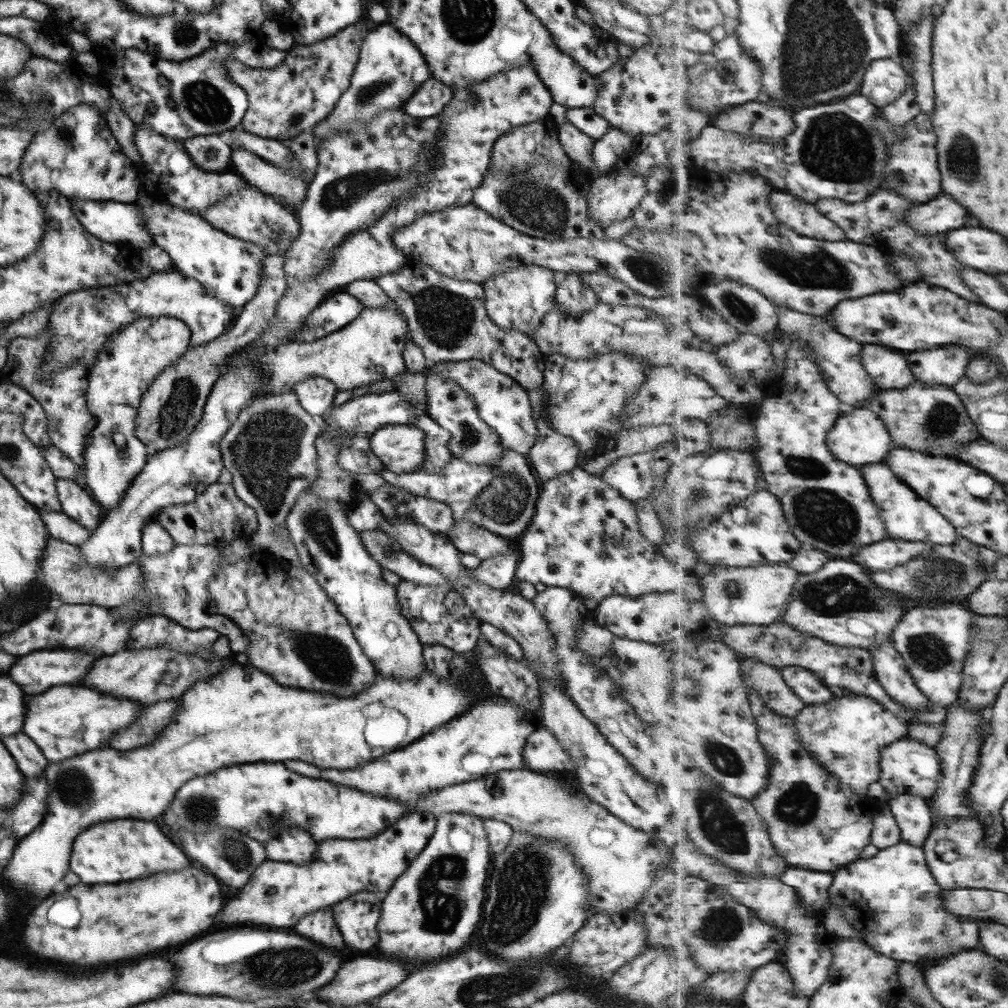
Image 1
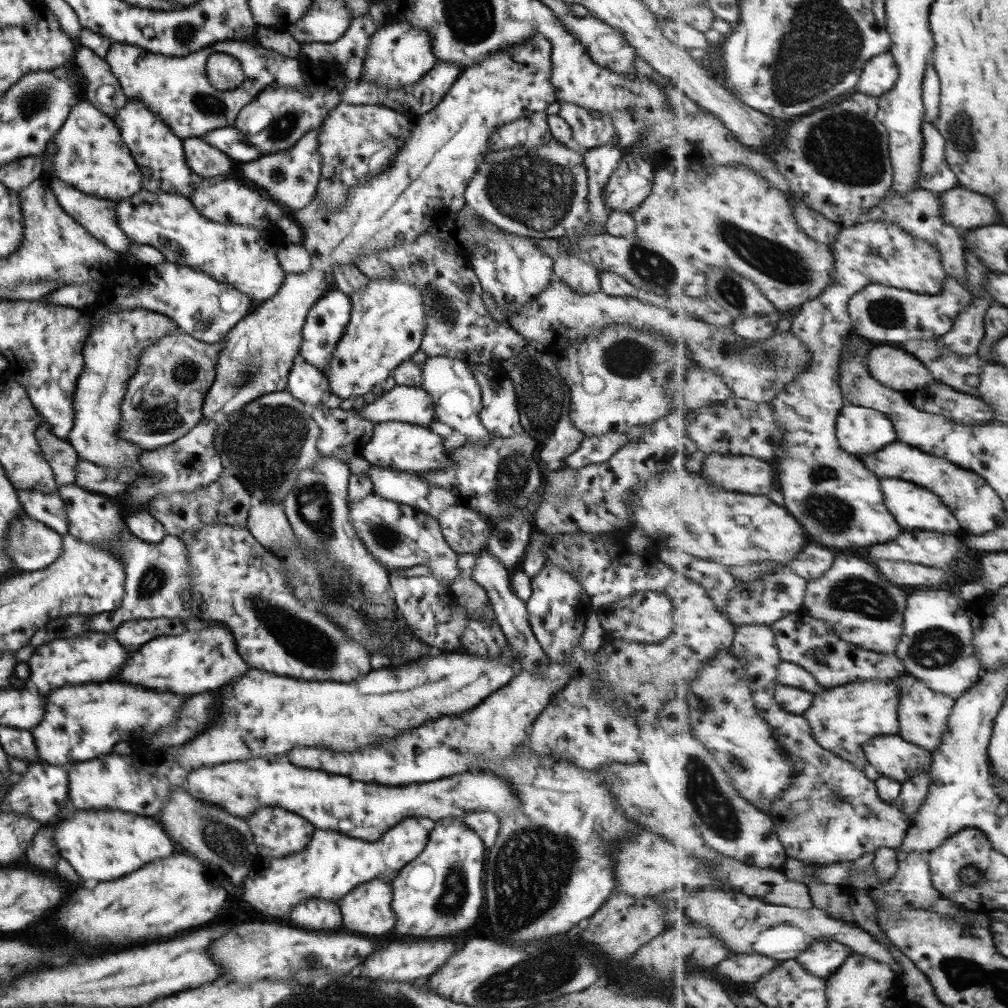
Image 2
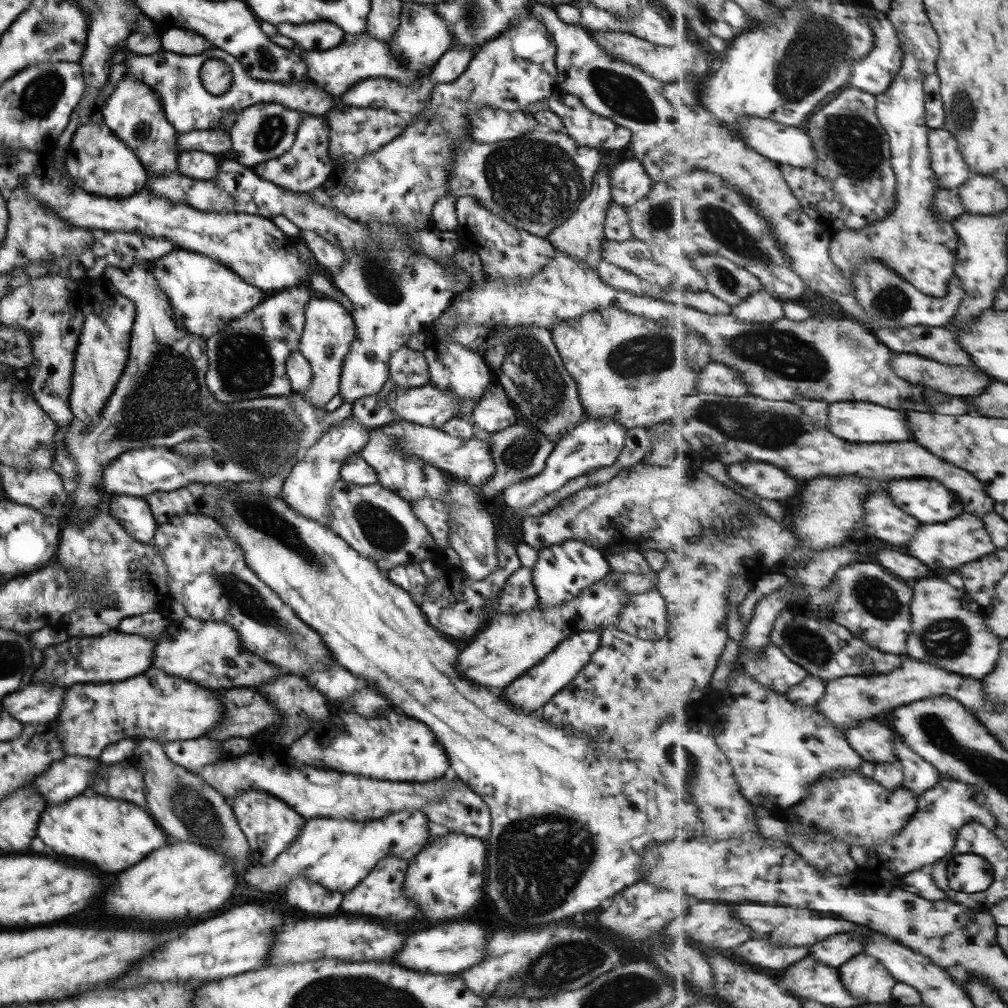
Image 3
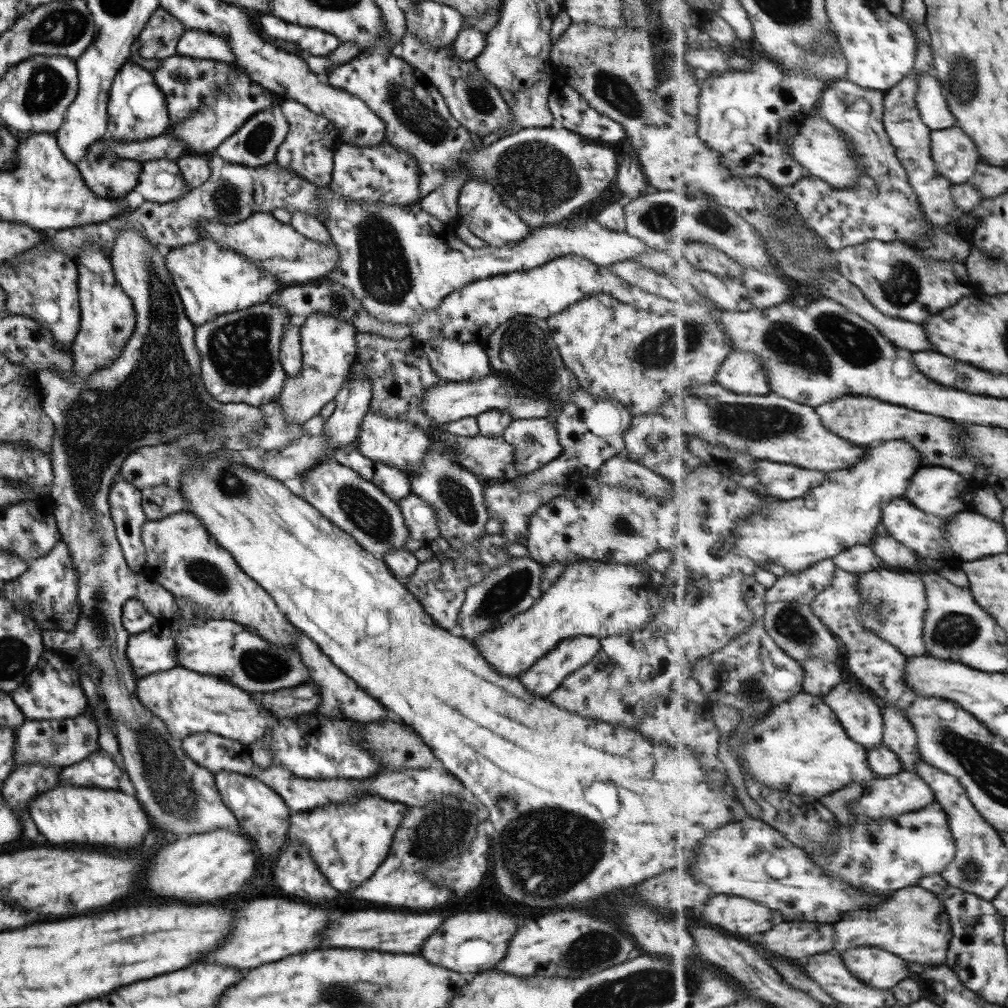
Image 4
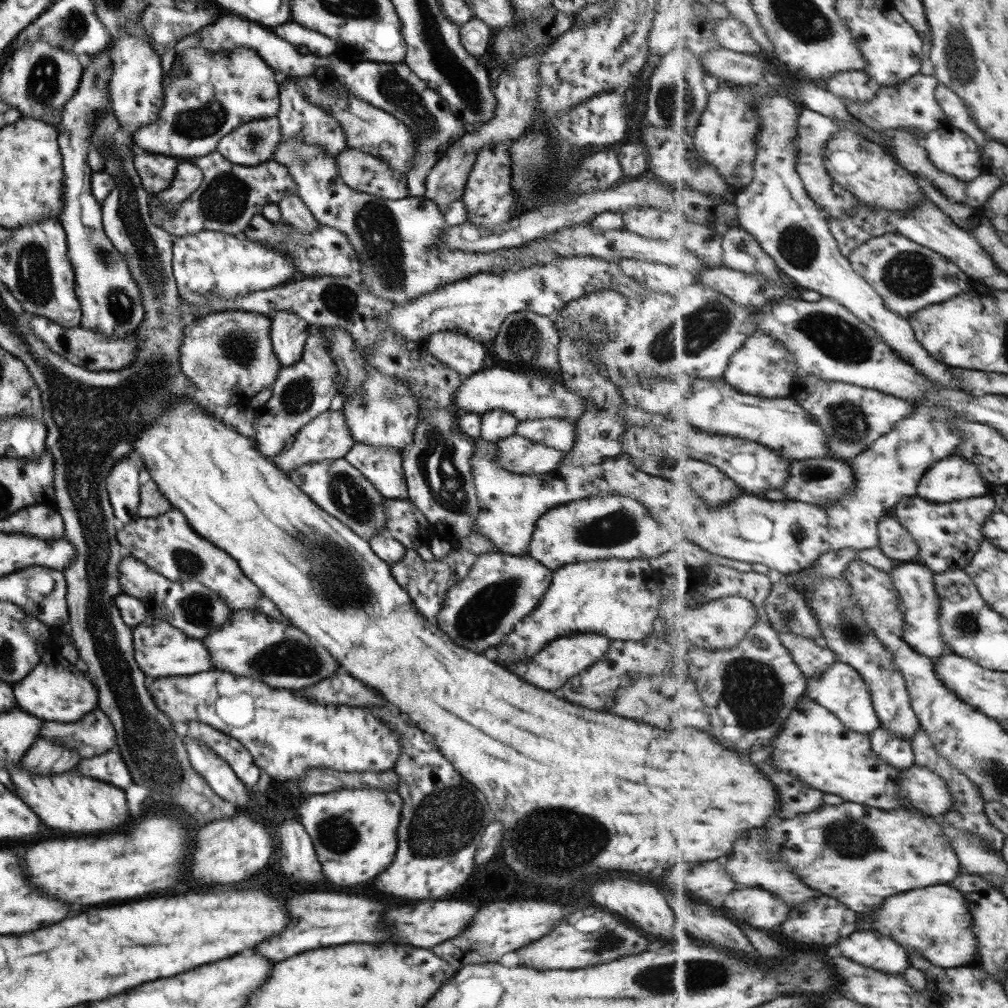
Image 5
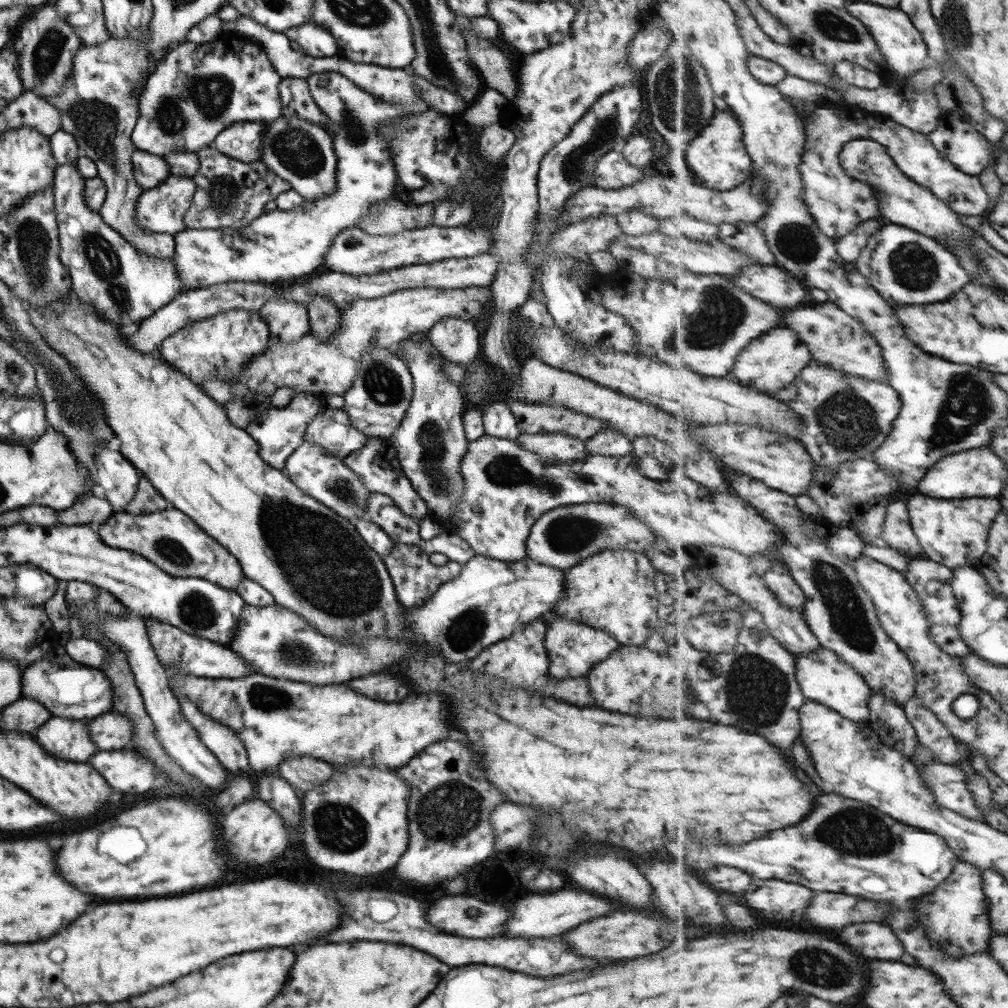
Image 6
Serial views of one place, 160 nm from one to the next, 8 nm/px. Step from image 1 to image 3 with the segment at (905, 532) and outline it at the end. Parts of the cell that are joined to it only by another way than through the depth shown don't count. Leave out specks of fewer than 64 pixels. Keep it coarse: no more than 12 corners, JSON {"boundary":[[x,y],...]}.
{"boundary":[[934,478],[892,479],[895,504],[923,525],[954,521],[963,501]]}

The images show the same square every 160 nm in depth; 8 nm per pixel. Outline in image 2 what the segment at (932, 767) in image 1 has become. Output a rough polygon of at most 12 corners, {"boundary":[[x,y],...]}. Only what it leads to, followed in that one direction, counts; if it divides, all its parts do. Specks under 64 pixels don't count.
{"boundary":[[897,733],[864,744],[881,776],[905,784],[934,756]]}

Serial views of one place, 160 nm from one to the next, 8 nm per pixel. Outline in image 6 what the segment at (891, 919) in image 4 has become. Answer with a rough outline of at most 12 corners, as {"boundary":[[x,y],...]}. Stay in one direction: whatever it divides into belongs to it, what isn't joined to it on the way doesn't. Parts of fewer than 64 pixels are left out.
{"boundary":[[967,860],[923,898],[944,954],[990,951],[983,871]]}

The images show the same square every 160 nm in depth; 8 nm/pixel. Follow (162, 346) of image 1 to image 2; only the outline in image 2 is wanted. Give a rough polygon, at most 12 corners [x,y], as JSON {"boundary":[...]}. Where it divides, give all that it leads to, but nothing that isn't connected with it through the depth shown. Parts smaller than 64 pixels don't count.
{"boundary":[[143,308],[103,312],[81,349],[66,438],[106,470],[141,449],[116,435],[148,343],[176,330]]}

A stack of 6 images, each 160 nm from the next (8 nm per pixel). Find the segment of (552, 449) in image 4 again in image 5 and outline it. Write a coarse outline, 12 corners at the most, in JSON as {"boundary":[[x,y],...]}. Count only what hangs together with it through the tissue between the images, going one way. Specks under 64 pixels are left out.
{"boundary":[[572,420],[519,421],[515,435],[567,452],[575,438]]}

